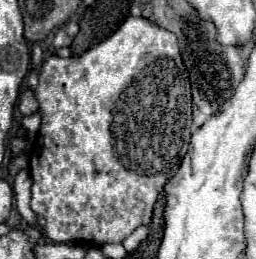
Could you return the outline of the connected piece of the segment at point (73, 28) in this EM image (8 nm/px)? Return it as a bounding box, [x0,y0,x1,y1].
[54,21,78,49]

